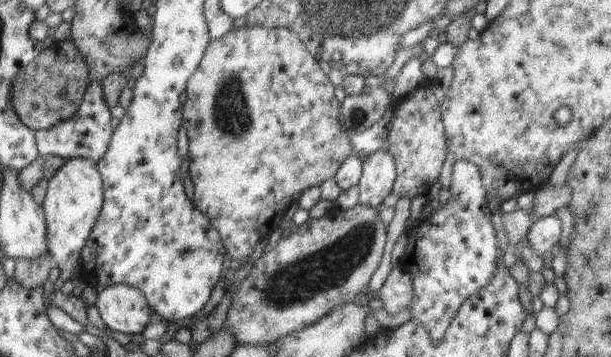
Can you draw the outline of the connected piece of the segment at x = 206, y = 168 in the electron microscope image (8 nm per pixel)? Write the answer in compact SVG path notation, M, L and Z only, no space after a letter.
M250 25L241 28L234 27L232 31L213 39L208 44L196 71L186 84L186 103L184 103L183 121L188 136L188 171L194 185L193 204L210 220L218 230L225 251L231 259L238 263L249 257L256 243L277 233L289 207L297 201L301 191L312 186L319 186L324 181L335 177L342 162L352 155L353 147L349 133L342 127L342 121L337 118L342 114L341 102L334 96L334 85L328 75L320 68L316 59L302 43L302 40L289 29L283 27L270 28L260 25Z

